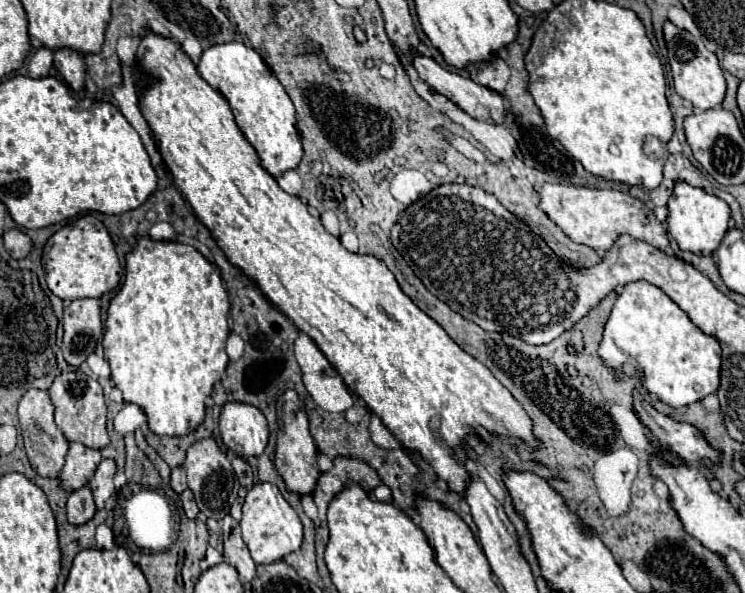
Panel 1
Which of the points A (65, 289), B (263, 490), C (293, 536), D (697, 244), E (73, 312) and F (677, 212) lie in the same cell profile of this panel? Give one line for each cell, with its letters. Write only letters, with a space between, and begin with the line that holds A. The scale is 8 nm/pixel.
A
B C
D F
E

